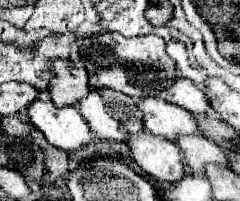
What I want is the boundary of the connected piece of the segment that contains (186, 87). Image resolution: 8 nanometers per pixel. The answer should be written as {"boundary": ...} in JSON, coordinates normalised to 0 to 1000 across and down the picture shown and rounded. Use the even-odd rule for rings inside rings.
{"boundary":[[[738,383],[738,403],[696,443],[688,493],[821,572],[854,572],[871,552],[871,502],[854,463],[771,383]]]}

